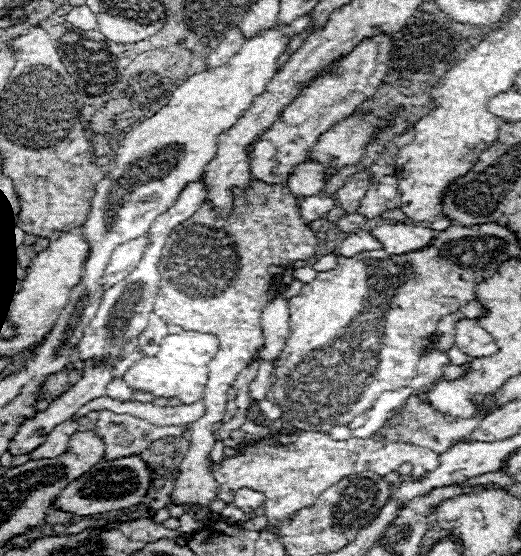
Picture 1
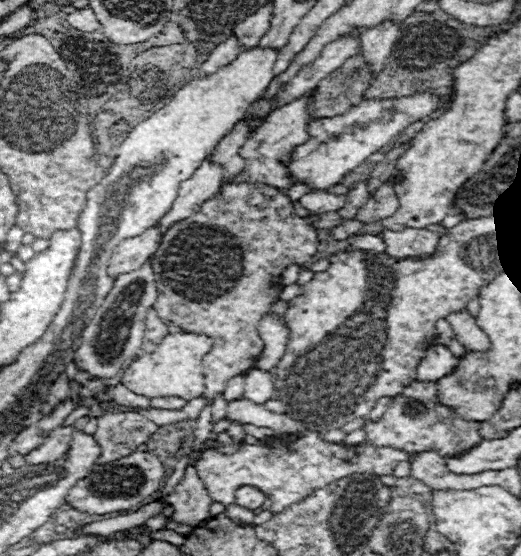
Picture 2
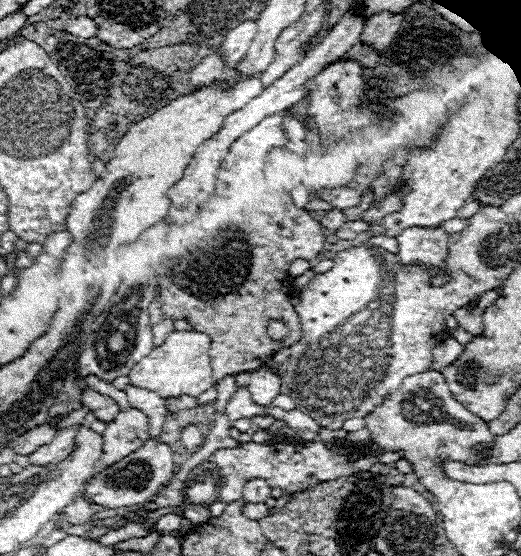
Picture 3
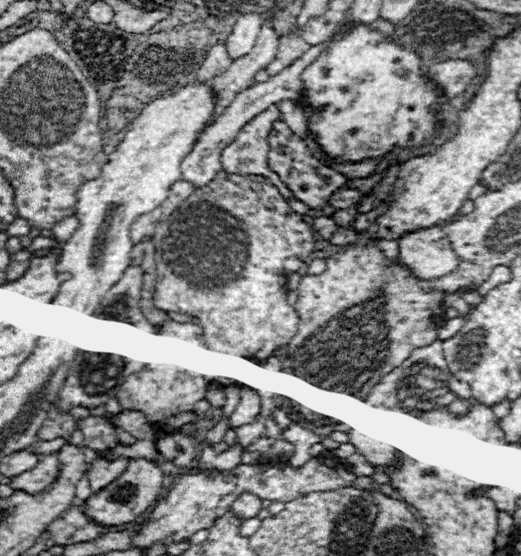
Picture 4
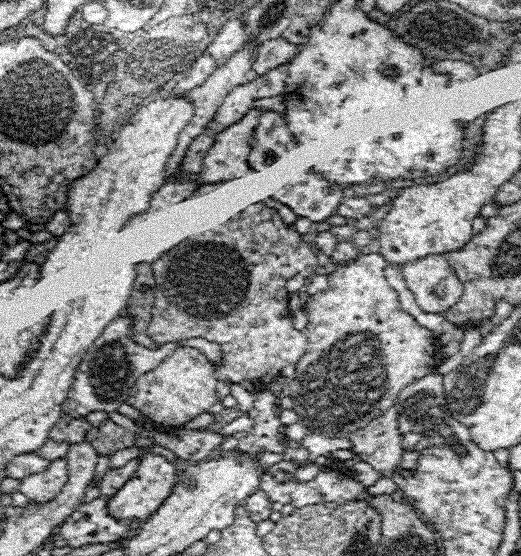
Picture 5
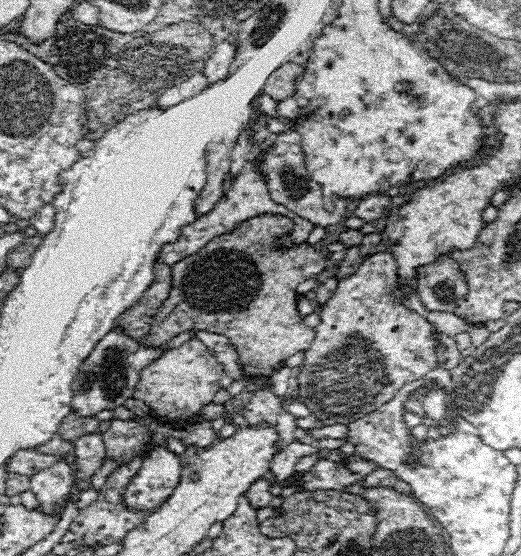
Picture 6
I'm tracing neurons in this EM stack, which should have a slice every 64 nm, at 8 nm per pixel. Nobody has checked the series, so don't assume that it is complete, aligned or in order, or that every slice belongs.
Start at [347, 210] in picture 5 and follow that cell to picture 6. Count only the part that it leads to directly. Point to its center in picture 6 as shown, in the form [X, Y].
[370, 209]

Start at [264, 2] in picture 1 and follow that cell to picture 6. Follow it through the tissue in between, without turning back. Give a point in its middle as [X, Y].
[217, 67]

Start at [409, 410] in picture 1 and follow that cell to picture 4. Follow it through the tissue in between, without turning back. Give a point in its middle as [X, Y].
[462, 530]

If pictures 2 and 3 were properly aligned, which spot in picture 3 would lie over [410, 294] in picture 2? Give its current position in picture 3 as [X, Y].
[417, 290]

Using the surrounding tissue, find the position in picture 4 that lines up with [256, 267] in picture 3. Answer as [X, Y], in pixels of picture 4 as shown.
[253, 259]

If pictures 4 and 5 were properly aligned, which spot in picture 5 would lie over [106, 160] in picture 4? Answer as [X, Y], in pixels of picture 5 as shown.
[96, 161]

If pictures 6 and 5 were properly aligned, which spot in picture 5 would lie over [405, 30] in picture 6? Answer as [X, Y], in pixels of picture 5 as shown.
[392, 12]

